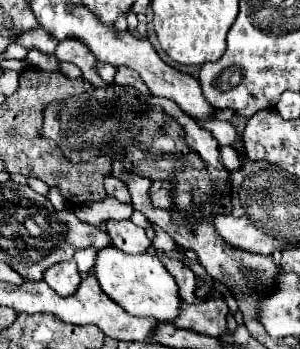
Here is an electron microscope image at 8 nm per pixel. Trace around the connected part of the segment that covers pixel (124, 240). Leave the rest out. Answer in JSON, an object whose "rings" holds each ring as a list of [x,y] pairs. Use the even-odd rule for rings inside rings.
{"rings":[[[107,220],[107,234],[111,238],[111,244],[125,254],[141,254],[151,248],[151,240],[145,236],[145,230],[135,226],[131,220]]]}

